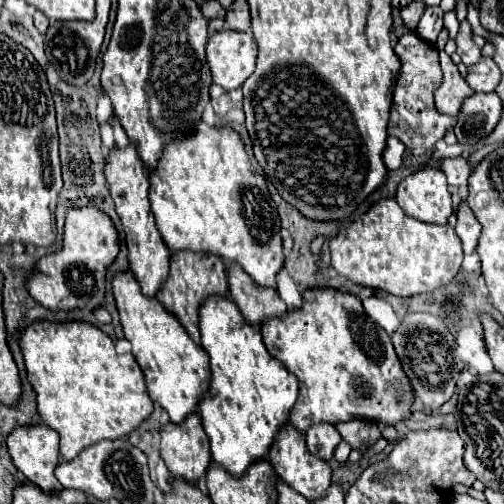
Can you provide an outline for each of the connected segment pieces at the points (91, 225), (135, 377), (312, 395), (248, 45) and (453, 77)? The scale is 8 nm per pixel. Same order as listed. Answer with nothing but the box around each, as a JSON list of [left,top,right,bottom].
[[28,207,120,311],[20,321,154,461],[260,287,414,435],[206,31,256,91],[434,51,474,117]]

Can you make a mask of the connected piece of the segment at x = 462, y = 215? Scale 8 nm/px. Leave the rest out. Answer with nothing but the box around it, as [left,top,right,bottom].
[456,201,480,253]

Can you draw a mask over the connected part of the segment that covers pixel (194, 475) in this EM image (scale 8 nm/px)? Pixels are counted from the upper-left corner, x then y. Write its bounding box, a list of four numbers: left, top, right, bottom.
[160,413,210,483]

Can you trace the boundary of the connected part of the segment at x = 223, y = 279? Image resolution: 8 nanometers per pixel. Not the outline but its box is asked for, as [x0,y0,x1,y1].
[156,255,228,343]

